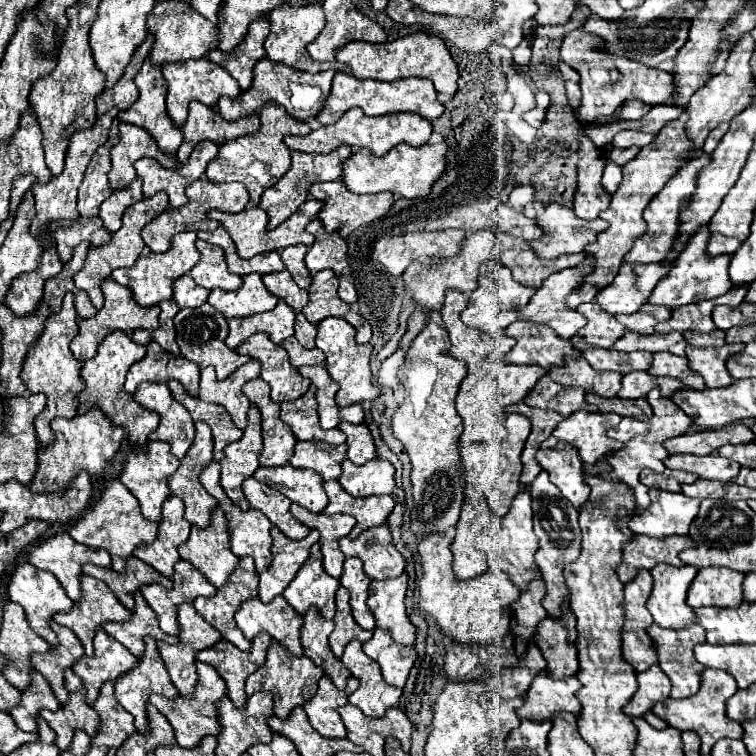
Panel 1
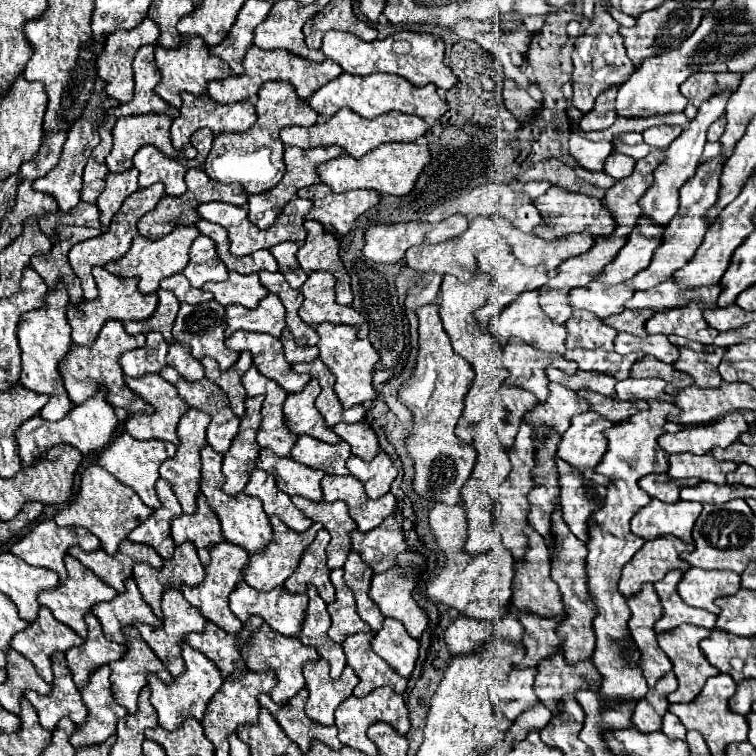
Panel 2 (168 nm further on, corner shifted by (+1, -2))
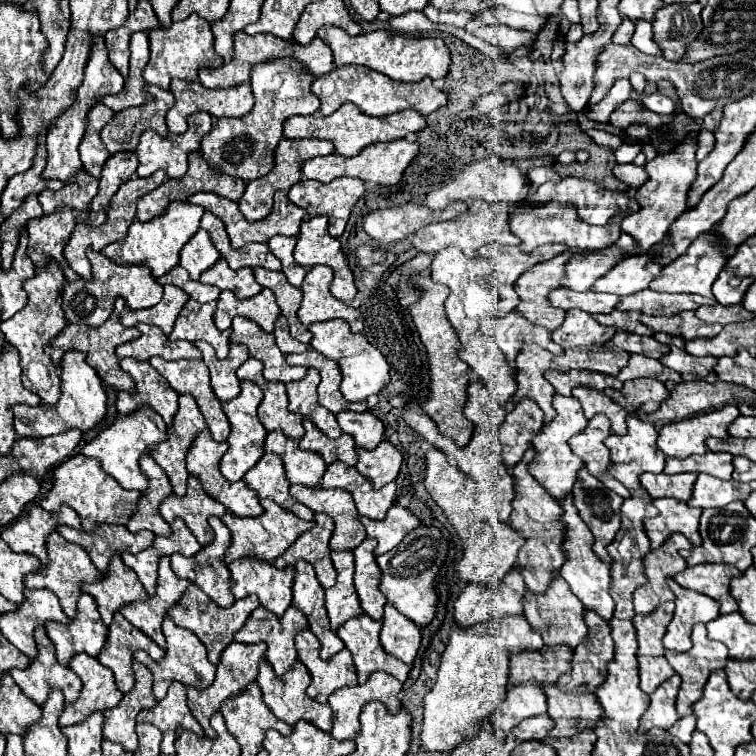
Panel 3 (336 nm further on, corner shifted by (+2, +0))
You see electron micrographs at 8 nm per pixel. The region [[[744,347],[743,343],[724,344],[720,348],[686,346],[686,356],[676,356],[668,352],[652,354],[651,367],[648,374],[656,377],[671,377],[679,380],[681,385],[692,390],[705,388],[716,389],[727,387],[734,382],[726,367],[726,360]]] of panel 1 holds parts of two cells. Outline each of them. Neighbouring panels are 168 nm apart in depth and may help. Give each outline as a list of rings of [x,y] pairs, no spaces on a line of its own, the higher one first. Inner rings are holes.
[[[743,343],[724,344],[720,348],[686,346],[689,368],[705,381],[706,388],[727,387],[734,382],[726,367],[726,360],[744,347]]]
[[[656,352],[652,354],[651,367],[648,374],[656,377],[671,377],[679,380],[681,385],[692,390],[706,388],[703,378],[689,368],[686,356],[676,356],[668,352]]]

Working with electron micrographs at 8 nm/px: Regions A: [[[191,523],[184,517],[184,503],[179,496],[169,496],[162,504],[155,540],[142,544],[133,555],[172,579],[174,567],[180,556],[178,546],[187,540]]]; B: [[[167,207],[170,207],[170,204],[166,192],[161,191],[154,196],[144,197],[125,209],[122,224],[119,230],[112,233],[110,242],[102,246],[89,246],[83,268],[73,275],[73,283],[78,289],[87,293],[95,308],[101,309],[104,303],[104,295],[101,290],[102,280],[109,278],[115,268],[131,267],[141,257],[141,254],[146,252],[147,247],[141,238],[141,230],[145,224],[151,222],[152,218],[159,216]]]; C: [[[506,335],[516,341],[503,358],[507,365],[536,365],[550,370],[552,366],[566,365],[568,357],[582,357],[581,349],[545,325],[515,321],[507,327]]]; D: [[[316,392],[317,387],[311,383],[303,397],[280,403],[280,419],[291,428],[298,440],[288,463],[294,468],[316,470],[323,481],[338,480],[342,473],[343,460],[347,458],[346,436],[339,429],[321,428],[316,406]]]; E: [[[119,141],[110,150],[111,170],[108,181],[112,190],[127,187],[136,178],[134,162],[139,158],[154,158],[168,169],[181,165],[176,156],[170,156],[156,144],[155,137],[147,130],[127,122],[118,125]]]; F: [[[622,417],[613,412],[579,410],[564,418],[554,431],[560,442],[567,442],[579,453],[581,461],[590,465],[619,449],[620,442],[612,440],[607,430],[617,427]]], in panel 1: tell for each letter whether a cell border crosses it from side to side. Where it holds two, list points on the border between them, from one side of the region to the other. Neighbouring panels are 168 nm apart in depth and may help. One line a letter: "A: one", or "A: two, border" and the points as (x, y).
A: one
B: one
C: one
D: two, border (298, 441), (322, 439), (334, 444), (345, 443)
E: one
F: one

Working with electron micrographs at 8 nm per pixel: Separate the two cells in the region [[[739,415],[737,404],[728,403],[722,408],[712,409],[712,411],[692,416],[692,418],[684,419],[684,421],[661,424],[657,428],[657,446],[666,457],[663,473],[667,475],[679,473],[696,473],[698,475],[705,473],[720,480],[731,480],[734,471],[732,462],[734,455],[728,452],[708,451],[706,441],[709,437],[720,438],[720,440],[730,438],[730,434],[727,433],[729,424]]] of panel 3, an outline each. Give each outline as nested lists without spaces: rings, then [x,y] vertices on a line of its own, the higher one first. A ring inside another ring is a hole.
[[[728,403],[719,409],[692,416],[673,423],[664,423],[657,428],[657,446],[668,458],[689,458],[705,454],[709,437],[727,440],[729,424],[740,415],[737,404]]]
[[[711,452],[690,456],[689,458],[668,458],[663,473],[667,475],[679,473],[705,473],[719,478],[720,480],[731,480],[734,471],[734,455],[728,452]]]

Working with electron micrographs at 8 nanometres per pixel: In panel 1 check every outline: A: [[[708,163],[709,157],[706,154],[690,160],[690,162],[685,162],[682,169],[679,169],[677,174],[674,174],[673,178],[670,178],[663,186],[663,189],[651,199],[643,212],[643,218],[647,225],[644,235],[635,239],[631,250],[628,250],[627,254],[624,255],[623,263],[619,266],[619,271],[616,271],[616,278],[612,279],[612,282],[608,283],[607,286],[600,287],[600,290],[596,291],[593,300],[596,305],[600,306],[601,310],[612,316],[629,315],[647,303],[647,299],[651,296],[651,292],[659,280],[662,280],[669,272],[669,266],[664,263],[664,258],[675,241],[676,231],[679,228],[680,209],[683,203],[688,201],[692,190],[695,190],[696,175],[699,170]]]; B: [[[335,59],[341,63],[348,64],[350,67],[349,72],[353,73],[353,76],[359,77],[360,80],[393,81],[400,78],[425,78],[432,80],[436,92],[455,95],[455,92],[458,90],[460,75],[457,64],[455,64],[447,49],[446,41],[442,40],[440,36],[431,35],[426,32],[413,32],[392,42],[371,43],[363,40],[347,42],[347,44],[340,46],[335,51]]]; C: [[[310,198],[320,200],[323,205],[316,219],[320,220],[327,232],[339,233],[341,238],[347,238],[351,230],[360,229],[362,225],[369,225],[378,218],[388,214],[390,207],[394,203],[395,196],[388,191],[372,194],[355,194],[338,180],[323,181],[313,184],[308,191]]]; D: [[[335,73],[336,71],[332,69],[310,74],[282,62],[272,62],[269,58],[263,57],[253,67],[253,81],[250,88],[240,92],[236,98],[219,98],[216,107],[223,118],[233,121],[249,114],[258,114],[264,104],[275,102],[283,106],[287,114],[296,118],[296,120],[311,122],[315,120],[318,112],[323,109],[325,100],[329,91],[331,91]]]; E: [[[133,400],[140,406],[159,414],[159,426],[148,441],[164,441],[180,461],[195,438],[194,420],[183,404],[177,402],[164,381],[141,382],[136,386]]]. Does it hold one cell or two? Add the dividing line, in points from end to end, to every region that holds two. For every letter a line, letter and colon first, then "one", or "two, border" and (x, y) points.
A: two, border (663, 262), (649, 264), (623, 263)
B: one
C: one
D: one
E: one

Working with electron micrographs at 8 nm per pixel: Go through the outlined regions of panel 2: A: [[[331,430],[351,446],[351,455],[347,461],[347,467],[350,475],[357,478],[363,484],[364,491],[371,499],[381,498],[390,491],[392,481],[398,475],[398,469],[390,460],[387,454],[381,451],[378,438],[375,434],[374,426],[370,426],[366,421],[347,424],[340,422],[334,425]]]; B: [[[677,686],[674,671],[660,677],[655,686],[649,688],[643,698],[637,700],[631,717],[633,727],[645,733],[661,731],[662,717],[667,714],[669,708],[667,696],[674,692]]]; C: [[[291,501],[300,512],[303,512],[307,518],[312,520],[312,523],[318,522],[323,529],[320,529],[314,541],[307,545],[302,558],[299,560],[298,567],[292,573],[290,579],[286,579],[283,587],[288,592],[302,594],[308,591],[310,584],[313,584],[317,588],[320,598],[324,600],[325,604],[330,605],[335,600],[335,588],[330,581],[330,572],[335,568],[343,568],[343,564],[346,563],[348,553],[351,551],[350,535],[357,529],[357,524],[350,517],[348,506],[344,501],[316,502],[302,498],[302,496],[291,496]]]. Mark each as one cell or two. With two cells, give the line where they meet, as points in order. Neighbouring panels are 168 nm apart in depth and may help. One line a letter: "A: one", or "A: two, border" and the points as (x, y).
A: two, border (380, 450), (368, 461), (351, 455)
B: one
C: two, border (323, 529), (329, 534), (325, 552), (326, 565), (331, 570)

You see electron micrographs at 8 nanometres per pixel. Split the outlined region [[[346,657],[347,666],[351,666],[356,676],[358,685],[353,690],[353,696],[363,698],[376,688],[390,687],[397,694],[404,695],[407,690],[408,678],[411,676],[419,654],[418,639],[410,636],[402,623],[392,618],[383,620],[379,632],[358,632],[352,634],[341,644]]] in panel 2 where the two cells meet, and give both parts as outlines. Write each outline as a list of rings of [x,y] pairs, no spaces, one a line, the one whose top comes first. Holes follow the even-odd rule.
[[[383,620],[381,630],[373,633],[370,646],[374,654],[380,656],[402,678],[411,676],[418,659],[419,642],[406,632],[398,620]]]
[[[358,632],[341,644],[347,666],[351,666],[359,678],[358,685],[353,690],[353,696],[363,698],[372,690],[384,686],[390,687],[397,694],[404,695],[408,680],[402,678],[380,656],[374,654],[370,646],[372,638],[372,632]]]

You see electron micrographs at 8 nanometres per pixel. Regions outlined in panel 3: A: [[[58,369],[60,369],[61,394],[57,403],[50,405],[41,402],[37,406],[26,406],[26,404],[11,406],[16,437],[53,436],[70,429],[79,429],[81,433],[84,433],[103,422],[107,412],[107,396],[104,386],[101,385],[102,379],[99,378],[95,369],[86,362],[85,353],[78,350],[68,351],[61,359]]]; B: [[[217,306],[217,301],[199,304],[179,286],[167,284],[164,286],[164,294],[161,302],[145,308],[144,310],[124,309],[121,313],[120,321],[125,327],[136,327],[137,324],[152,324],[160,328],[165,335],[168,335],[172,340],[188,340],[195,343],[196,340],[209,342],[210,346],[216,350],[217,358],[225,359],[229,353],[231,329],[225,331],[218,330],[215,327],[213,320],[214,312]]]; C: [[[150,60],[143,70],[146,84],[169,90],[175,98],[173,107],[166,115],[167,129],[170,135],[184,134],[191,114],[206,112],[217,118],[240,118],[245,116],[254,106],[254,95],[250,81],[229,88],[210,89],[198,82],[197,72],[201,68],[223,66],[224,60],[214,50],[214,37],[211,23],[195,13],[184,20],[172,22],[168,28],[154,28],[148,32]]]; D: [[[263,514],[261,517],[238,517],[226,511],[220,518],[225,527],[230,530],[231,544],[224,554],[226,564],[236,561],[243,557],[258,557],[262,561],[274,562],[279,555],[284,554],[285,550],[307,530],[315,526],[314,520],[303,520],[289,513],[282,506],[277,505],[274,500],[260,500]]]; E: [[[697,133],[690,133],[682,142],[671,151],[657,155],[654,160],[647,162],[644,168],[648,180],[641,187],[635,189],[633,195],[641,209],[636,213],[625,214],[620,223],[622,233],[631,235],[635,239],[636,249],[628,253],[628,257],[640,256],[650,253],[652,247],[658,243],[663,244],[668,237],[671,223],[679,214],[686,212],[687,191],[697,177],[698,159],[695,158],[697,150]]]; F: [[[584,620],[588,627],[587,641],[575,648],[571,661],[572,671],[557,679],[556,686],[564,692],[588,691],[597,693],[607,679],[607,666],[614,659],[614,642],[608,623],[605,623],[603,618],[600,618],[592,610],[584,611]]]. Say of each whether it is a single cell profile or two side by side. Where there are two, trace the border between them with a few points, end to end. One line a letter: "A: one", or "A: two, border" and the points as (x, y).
A: one
B: two, border (190, 299), (180, 309), (174, 320), (172, 330), (167, 334)
C: two, border (197, 81), (174, 78), (169, 83), (169, 89)
D: one
E: one
F: one

